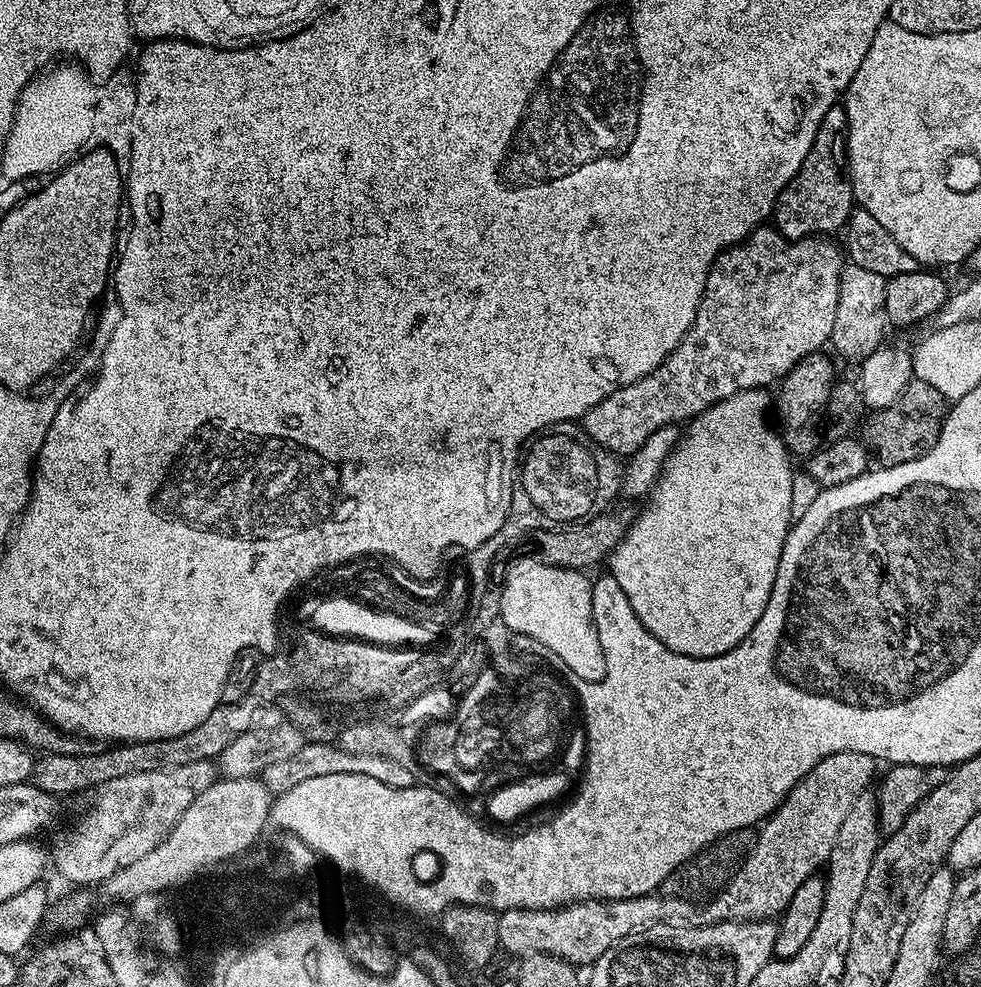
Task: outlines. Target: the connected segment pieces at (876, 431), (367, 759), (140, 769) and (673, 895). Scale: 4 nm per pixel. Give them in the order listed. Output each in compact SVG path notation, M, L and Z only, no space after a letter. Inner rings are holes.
M913 378L906 386L904 393L880 411L873 411L863 425L863 439L869 449L880 459L881 465L901 464L917 460L924 456L938 442L938 434L944 425L946 401L942 394L930 382Z
M311 742L302 745L298 754L290 754L290 758L282 758L282 762L273 762L272 765L266 766L262 779L273 794L292 791L295 793L311 784L314 778L326 778L326 774L366 774L366 778L375 778L378 782L382 782L382 786L395 788L414 788L418 784L418 776L413 769L398 766L398 762L393 762L390 758L378 758L374 754L359 756L342 750L335 743Z
M272 654L263 659L256 670L256 677L246 694L233 704L220 704L210 710L210 718L206 722L198 722L194 730L186 730L186 734L142 742L141 744L116 744L108 746L98 754L44 754L33 763L31 783L44 792L59 794L59 792L84 792L95 790L100 785L114 778L123 778L129 774L150 774L154 770L178 770L178 766L190 766L190 762L203 760L215 761L238 738L238 734L251 728L257 714L266 707L275 705L279 696L289 692L295 693L296 668L287 654Z
M839 752L838 754L820 756L820 760L816 760L816 764L812 764L812 768L808 768L808 772L800 772L800 776L796 776L796 780L792 780L792 784L788 784L786 798L771 816L756 816L756 820L748 820L748 824L740 824L740 828L728 828L728 832L719 832L716 836L712 836L712 840L708 840L708 844L700 844L700 848L696 848L696 852L692 852L692 856L684 856L684 860L680 860L680 864L676 864L676 868L672 868L672 872L668 872L668 876L660 876L660 880L656 880L655 895L635 896L625 900L580 900L577 904L566 904L558 908L511 908L499 913L496 917L500 948L503 951L508 951L510 955L516 956L515 958L533 956L541 952L542 954L550 954L551 956L562 958L573 966L581 966L580 964L591 966L596 963L598 958L602 958L602 954L606 954L606 950L610 950L615 944L624 943L625 940L635 937L641 932L648 931L649 928L657 923L657 920L659 920L659 923L669 926L688 926L693 922L718 924L722 920L772 920L779 917L786 910L790 898L794 898L794 890L798 890L798 886L802 886L802 882L806 882L806 878L817 875L827 865L830 858L830 850L834 850L834 838L838 838L838 830L842 827L846 814L850 814L850 806L854 806L856 799L869 787L868 783L872 780L872 771L875 768L878 768L878 762L870 754ZM703 868L705 874L708 875L708 880L701 882L701 892L695 892L692 888L684 888L684 880L698 875ZM655 898L658 903L664 906L672 906L674 911L666 910L660 917L656 917Z

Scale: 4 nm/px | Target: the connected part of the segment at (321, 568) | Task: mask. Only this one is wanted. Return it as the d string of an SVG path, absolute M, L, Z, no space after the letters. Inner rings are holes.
M364 548L362 554L344 556L333 564L320 564L314 571L306 573L305 578L297 580L294 594L299 605L311 605L313 608L332 604L332 600L347 600L350 597L377 610L389 611L394 606L390 604L406 604L416 594L430 601L432 607L438 608L448 598L444 592L445 584L438 581L419 579L411 567L401 569L395 554L373 554L372 548ZM384 567L389 574L384 574Z

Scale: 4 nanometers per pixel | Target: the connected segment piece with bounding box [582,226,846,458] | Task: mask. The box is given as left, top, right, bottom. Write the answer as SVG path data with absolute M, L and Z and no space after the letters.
M761 226L754 229L740 244L736 244L732 248L725 248L720 257L712 263L712 269L706 278L704 293L690 330L686 330L682 342L678 342L678 346L664 359L662 366L658 366L658 370L646 374L646 378L642 378L638 382L614 390L614 394L604 398L598 406L594 406L582 417L584 433L592 439L592 443L612 452L617 458L631 458L642 446L642 442L646 442L654 434L654 430L662 430L662 426L670 426L671 424L683 425L698 413L705 412L710 405L730 398L739 392L745 392L748 388L764 388L772 383L775 385L777 382L783 381L799 360L811 356L813 352L821 351L825 347L823 344L827 345L832 338L834 310L838 306L838 294L840 293L840 275L846 267L846 260L841 249L839 252L830 241L831 239L828 238L787 240L783 234L776 231L775 227Z

